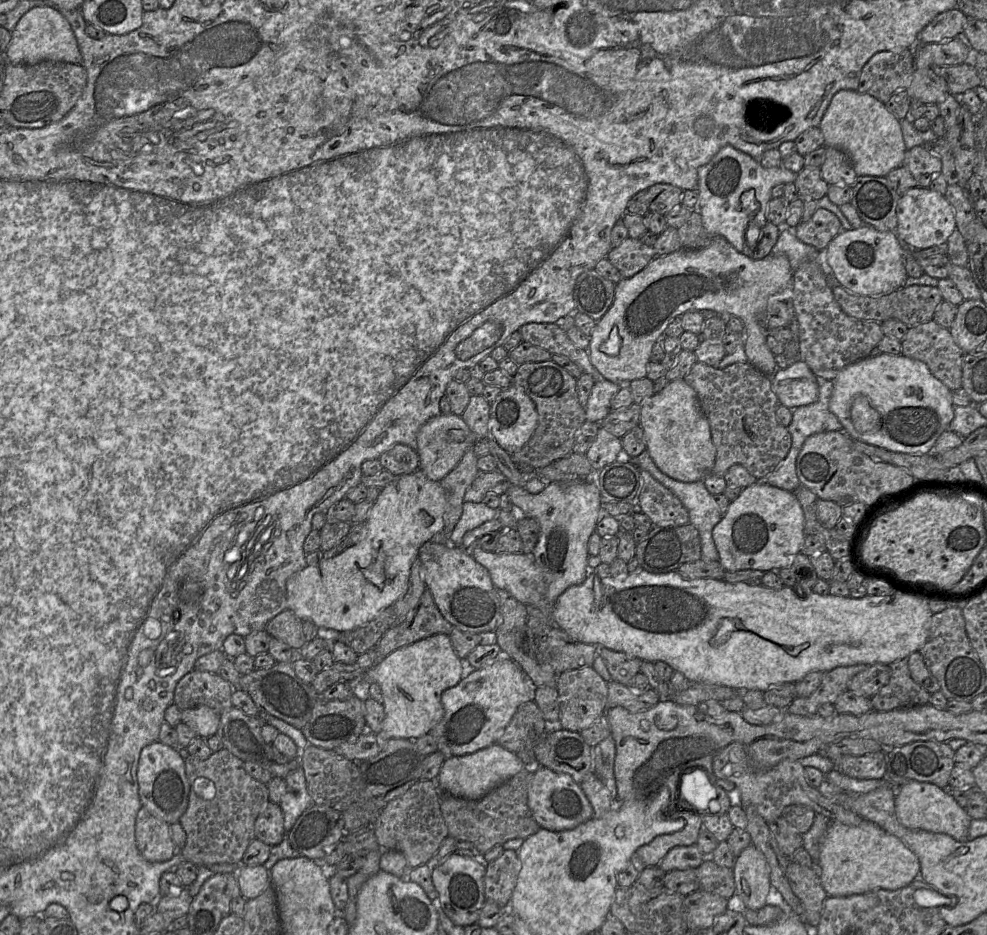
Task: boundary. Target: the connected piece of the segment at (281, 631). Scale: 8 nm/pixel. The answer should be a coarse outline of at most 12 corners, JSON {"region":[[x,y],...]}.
{"region":[[286,609],[273,617],[265,631],[296,651],[307,641],[303,621]]}

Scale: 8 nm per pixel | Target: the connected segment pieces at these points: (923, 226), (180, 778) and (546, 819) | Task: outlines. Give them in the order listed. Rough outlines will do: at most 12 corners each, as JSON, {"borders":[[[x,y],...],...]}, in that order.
{"borders":[[[928,187],[901,195],[895,234],[911,249],[947,242],[954,209]],[[159,740],[140,753],[142,807],[169,824],[188,807],[178,748]],[[537,765],[527,796],[540,828],[570,830],[593,808],[570,775]]]}

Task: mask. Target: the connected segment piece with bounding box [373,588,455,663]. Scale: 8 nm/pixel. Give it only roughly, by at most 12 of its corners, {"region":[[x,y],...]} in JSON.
{"region":[[425,588],[419,604],[373,648],[378,663],[397,649],[436,634],[448,622]]}

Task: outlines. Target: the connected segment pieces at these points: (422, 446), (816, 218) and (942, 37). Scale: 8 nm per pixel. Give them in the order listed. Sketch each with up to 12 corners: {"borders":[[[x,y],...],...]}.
{"borders":[[[440,414],[417,433],[419,470],[440,482],[479,438]],[[819,207],[794,228],[820,251],[842,231],[837,216]],[[954,8],[937,15],[917,43],[941,43],[963,33],[968,17]]]}

